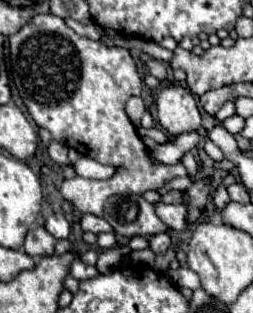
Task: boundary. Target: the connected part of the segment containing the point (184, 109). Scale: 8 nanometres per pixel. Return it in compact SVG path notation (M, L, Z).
M167 86L159 92L157 118L169 136L195 132L201 126L201 114L195 96L183 86Z

